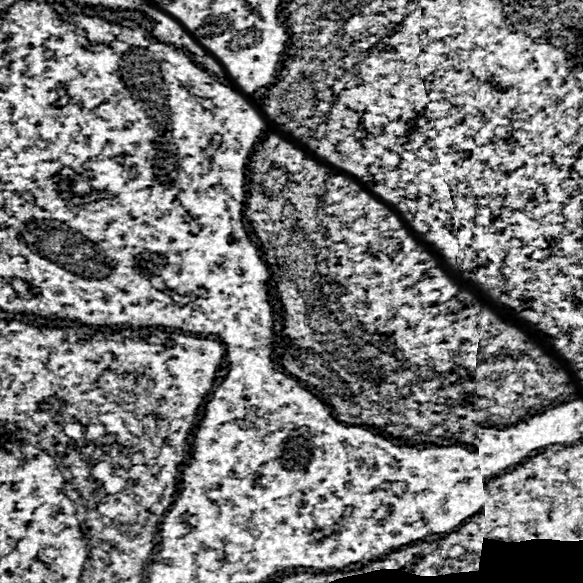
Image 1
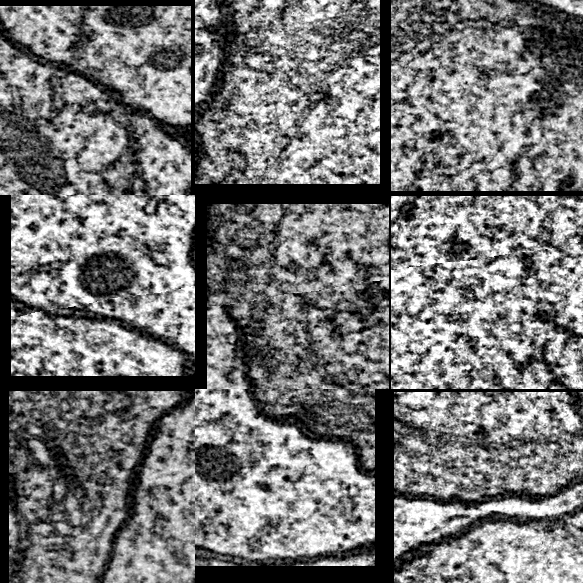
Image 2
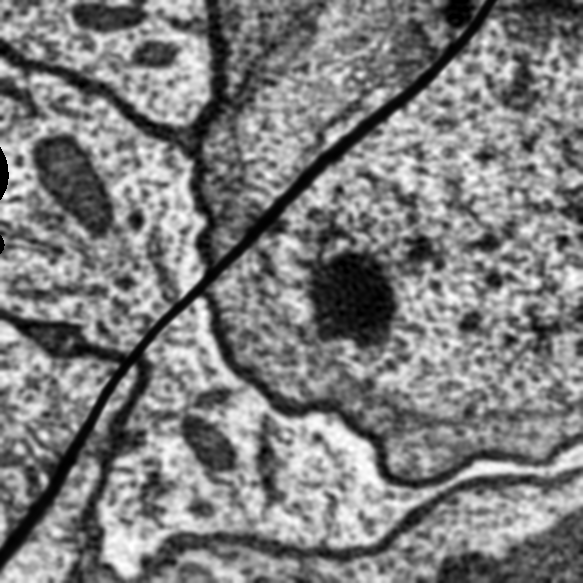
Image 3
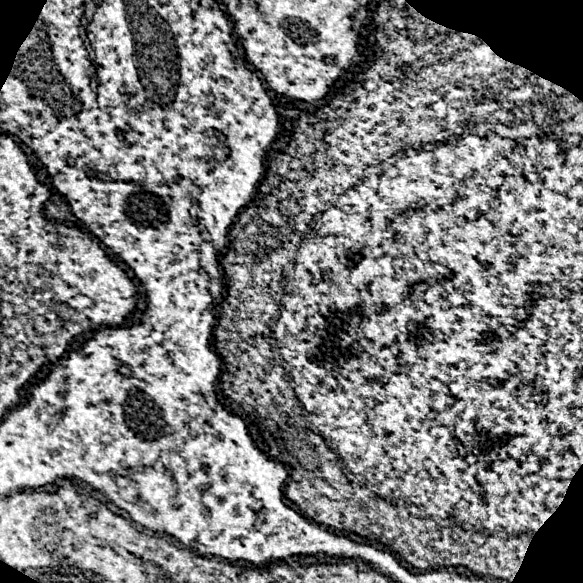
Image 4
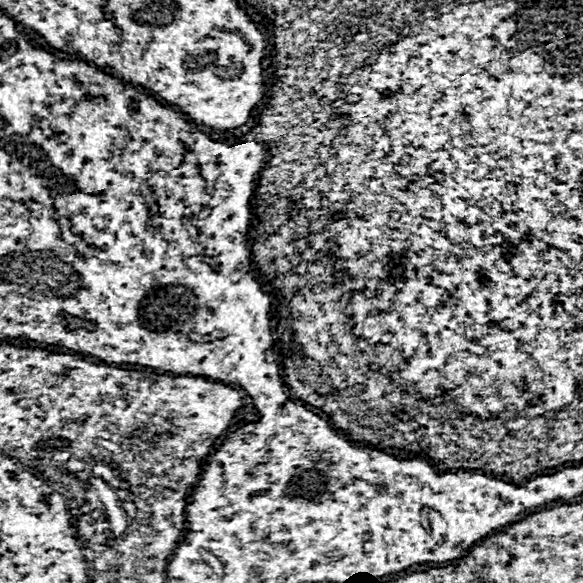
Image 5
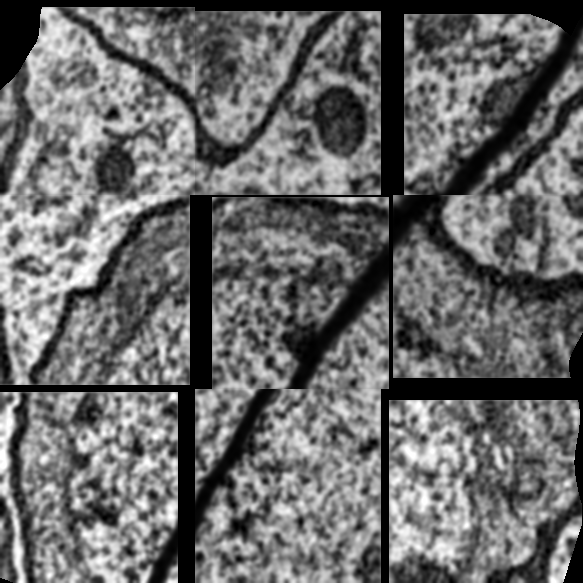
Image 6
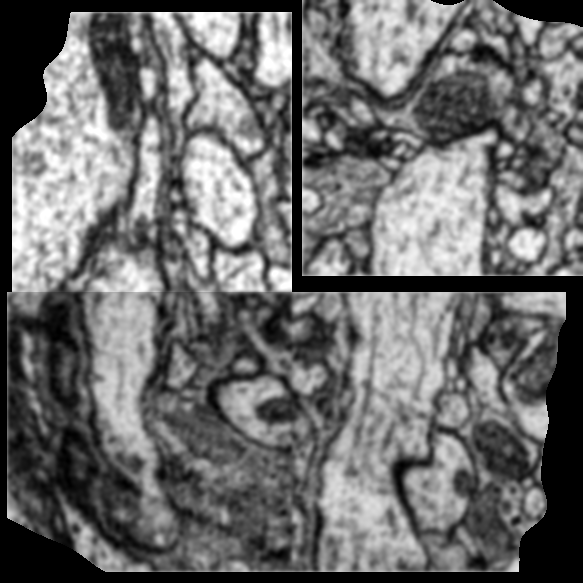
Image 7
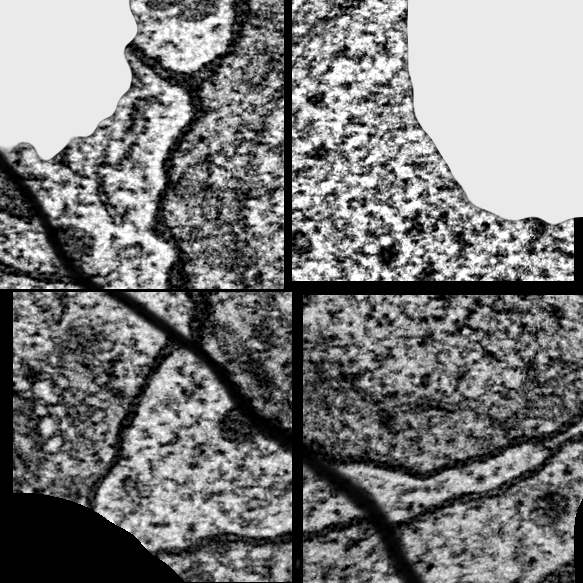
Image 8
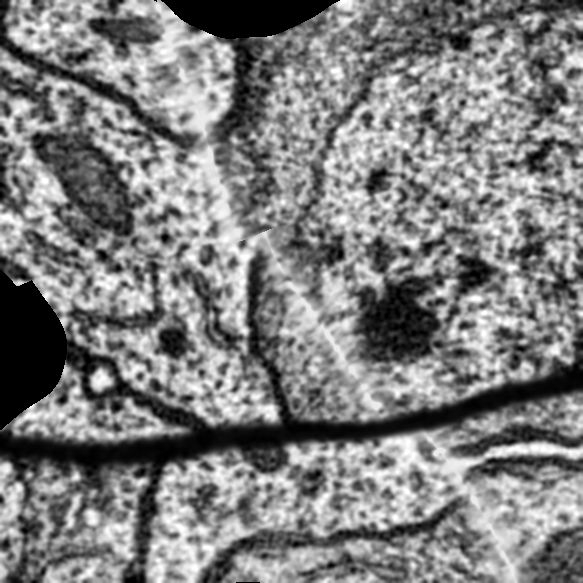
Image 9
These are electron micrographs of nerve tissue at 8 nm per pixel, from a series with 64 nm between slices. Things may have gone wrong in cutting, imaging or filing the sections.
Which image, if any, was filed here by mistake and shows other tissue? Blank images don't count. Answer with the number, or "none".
7

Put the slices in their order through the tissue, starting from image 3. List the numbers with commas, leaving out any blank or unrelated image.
3, 9, 4, 2, 6, 5, 8, 1

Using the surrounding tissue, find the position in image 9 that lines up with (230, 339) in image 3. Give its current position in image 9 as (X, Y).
(287, 402)

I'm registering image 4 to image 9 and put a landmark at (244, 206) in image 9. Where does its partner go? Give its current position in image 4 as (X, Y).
(283, 168)

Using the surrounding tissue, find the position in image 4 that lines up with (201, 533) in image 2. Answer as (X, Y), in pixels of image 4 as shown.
(101, 485)

